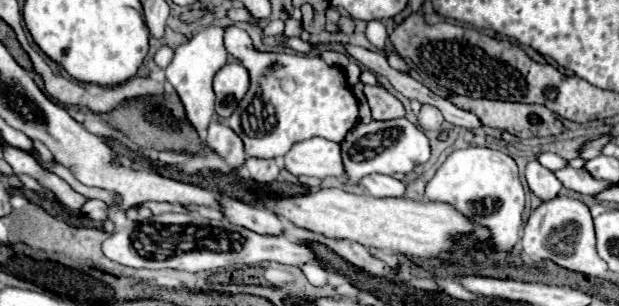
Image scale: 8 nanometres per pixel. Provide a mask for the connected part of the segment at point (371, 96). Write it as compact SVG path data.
M364 86L364 96L368 100L368 106L370 106L374 120L392 120L392 118L404 116L402 102L392 92L388 92L386 88Z

